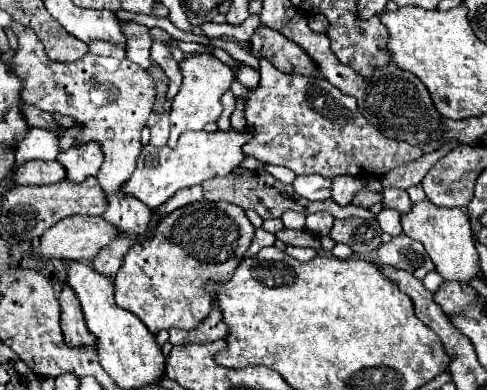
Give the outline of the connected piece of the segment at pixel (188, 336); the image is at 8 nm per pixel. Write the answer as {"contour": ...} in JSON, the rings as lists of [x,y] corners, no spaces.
{"contour":[[[213,308],[209,316],[195,328],[195,330],[177,330],[169,328],[169,342],[171,344],[185,344],[185,342],[213,342],[215,338],[225,338],[227,326],[221,322],[219,308]]]}

